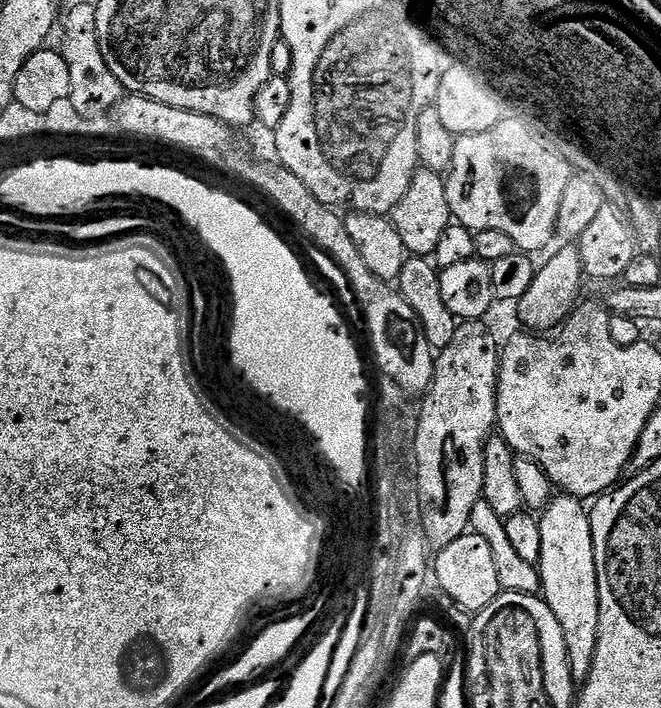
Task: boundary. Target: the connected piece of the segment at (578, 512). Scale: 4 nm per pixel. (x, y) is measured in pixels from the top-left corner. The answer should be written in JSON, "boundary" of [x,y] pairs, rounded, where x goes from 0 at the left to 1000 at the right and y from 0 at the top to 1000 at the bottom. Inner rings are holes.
{"boundary":[[[847,698],[829,710],[815,730],[820,782],[814,801],[820,845],[832,856],[838,873],[844,873],[844,884],[850,884],[859,939],[865,948],[865,960],[871,963],[882,963],[896,945],[899,918],[905,912],[908,871],[896,732],[891,719],[877,712],[882,710],[873,702]]]}

